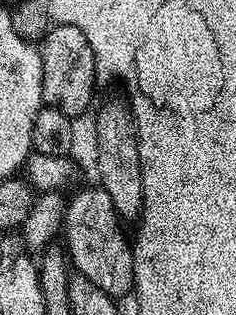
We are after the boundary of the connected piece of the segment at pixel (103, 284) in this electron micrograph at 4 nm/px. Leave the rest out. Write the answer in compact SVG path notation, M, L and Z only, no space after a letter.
M101 187L82 189L74 198L69 198L64 209L64 248L69 256L70 264L77 276L86 277L100 291L110 297L122 299L134 288L134 250L131 242L122 234L124 228L116 207L112 207L112 199L108 191Z

